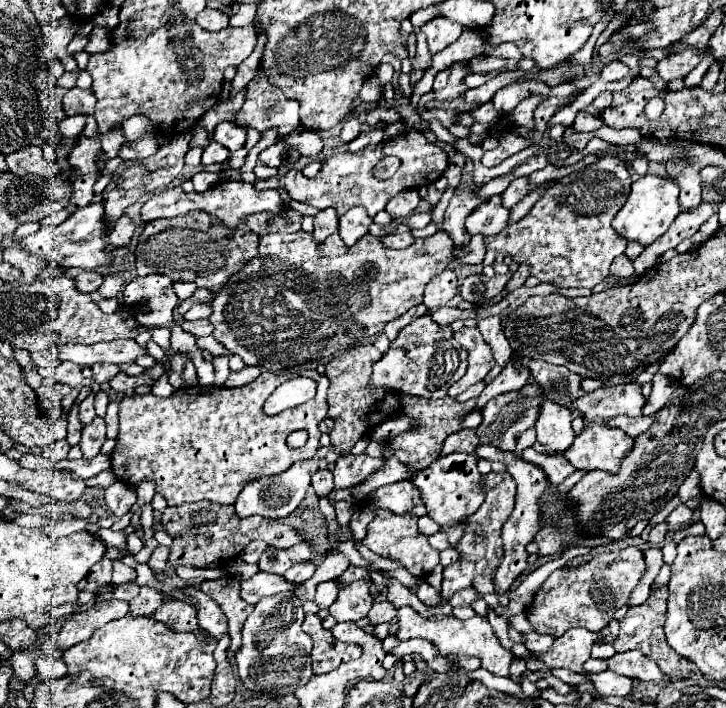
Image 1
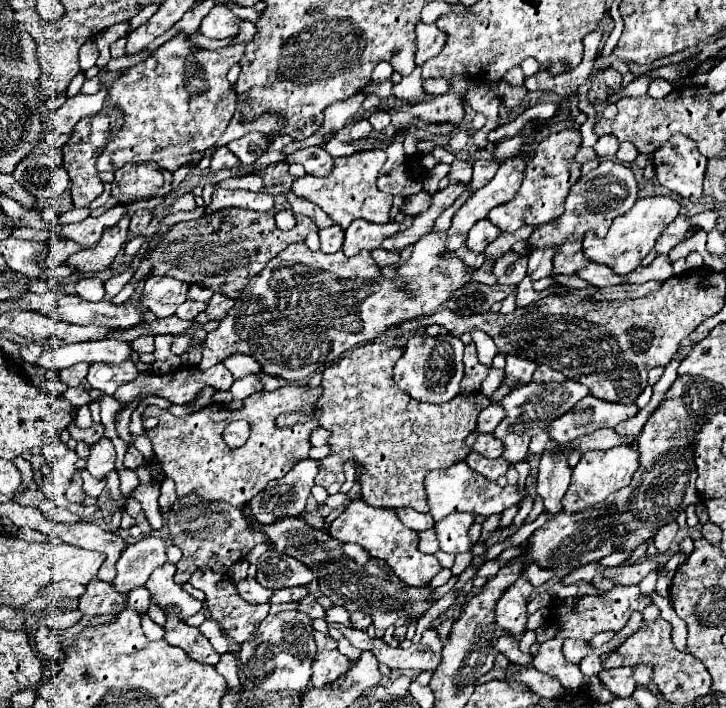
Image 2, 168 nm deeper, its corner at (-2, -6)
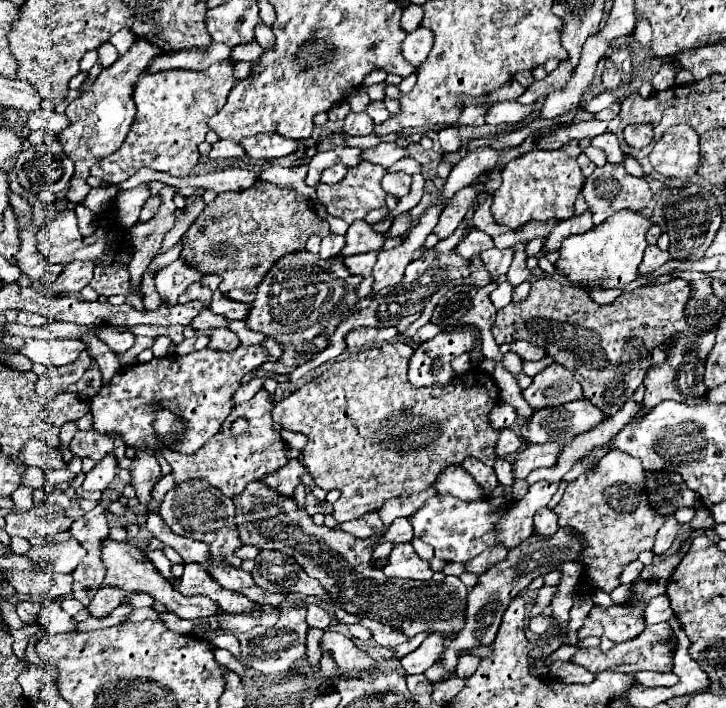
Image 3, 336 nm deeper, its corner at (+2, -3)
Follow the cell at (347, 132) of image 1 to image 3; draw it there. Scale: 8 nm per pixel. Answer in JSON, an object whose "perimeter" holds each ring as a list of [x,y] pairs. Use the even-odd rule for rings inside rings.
{"perimeter":[[[349,113],[343,121],[343,133],[359,137],[369,135],[373,129],[373,119],[367,113]]]}

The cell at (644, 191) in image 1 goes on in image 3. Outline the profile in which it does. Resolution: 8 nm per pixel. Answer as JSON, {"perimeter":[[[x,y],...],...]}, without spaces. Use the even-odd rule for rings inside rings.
{"perimeter":[[[619,211],[611,215],[605,223],[589,229],[587,233],[567,237],[559,249],[559,259],[555,261],[555,269],[559,275],[567,277],[569,283],[581,285],[585,289],[625,287],[637,277],[637,267],[647,247],[645,233],[649,227],[651,221],[641,217],[639,213]]]}

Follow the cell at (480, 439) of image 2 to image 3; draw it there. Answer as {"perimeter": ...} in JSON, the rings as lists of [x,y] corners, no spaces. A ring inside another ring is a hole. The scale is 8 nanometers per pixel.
{"perimeter":[[[501,429],[495,453],[497,453],[497,457],[507,457],[511,453],[517,453],[521,449],[521,445],[523,445],[523,441],[511,429]]]}

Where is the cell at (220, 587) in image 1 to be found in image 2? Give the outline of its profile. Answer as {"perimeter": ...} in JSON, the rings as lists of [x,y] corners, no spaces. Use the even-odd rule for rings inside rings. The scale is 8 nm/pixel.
{"perimeter":[[[199,568],[191,578],[189,578],[189,584],[197,590],[203,590],[205,592],[205,602],[207,602],[207,608],[211,612],[211,618],[221,626],[223,634],[227,638],[231,638],[233,642],[247,642],[249,636],[253,634],[253,630],[259,626],[259,622],[269,614],[269,604],[249,604],[245,602],[233,580],[227,576],[227,574],[217,574],[217,572],[211,572],[209,568]]]}

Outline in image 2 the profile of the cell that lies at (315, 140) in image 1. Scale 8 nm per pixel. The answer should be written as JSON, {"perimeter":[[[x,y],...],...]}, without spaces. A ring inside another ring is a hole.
{"perimeter":[[[331,138],[325,146],[323,146],[333,158],[337,156],[349,156],[349,154],[355,154],[363,148],[363,142],[341,142],[339,138]]]}

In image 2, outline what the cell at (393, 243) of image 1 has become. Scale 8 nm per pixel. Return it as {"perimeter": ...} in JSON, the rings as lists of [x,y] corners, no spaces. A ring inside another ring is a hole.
{"perimeter":[[[377,248],[371,252],[371,256],[375,258],[375,262],[379,266],[391,266],[391,264],[397,264],[399,258],[401,258],[401,252],[391,252],[391,250],[383,250],[383,248]]]}

